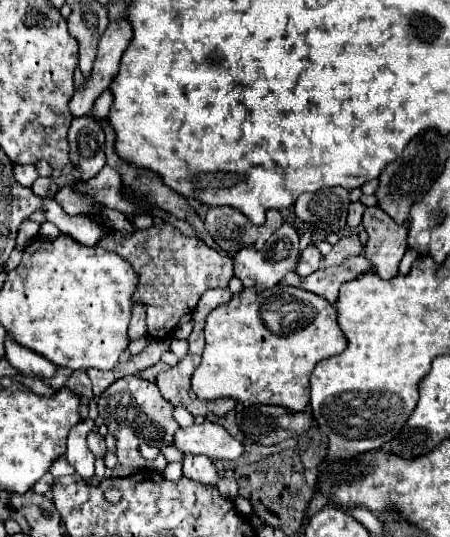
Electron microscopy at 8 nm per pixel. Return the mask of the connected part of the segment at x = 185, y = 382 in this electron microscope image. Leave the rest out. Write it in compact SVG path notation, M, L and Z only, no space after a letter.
M188 355L178 361L170 371L164 371L158 375L156 385L162 391L164 399L172 403L174 407L186 407L192 415L202 415L206 417L208 413L216 417L224 417L228 411L236 407L234 399L216 399L216 401L198 401L194 399L194 391L190 389L190 377L192 371L198 367L200 357Z

